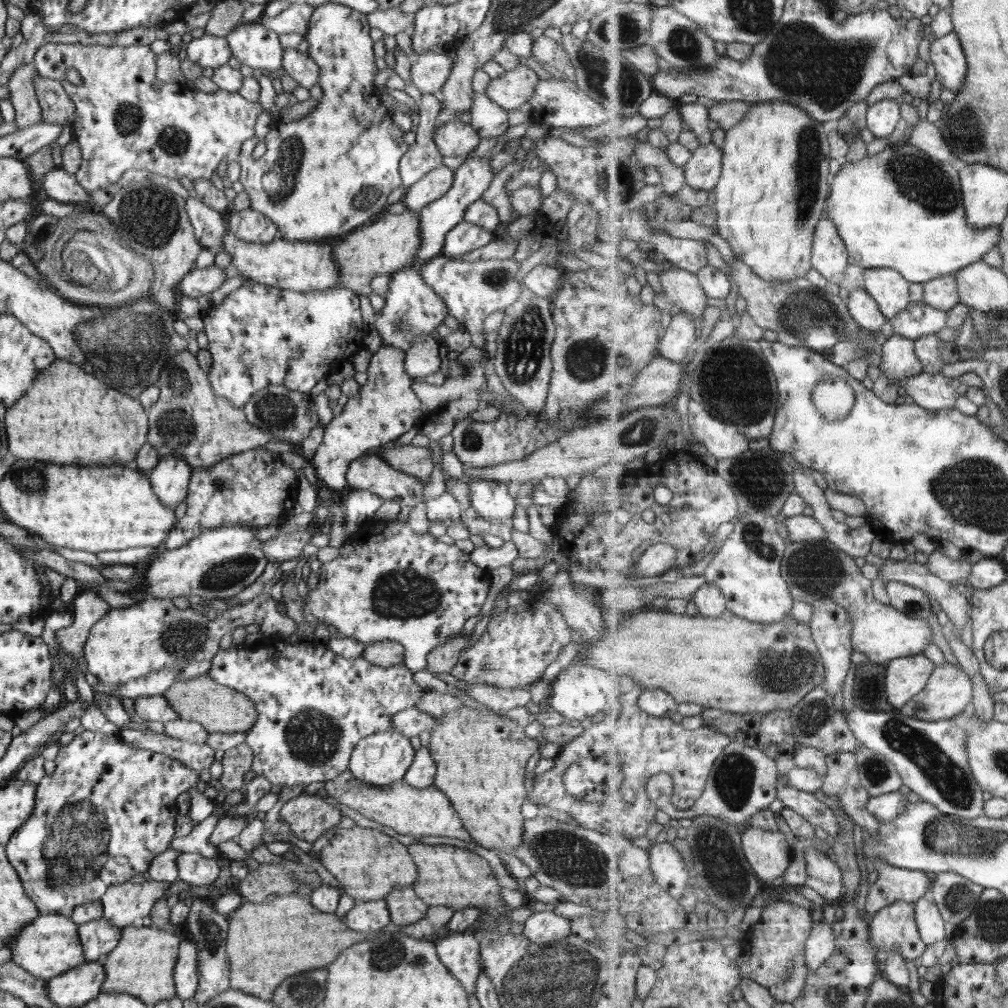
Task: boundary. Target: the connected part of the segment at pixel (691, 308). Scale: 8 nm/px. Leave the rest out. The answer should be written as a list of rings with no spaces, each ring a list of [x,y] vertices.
[[[665,268],[660,278],[668,297],[686,311],[705,316],[705,310],[712,307],[710,306],[712,296],[704,288],[699,273],[685,268]]]

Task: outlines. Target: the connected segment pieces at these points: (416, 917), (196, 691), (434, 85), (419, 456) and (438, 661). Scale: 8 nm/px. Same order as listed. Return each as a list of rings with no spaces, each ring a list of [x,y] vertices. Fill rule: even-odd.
[[[398,887],[384,900],[387,902],[391,922],[401,928],[419,922],[429,910],[429,907],[415,894],[415,890],[411,887]]]
[[[207,673],[192,679],[176,679],[164,694],[164,698],[180,715],[180,719],[198,722],[209,733],[246,733],[254,726],[254,722],[258,718],[255,703],[250,698],[244,696],[242,692],[237,692],[232,688],[214,682]]]
[[[434,50],[413,57],[410,84],[421,93],[439,94],[450,77],[452,60],[446,53]]]
[[[384,445],[385,450],[378,456],[383,458],[391,468],[400,472],[406,472],[409,476],[416,478],[424,487],[430,482],[430,474],[434,470],[431,450],[413,446],[394,446],[392,448]]]
[[[462,630],[448,642],[444,642],[442,646],[434,648],[432,652],[426,656],[427,671],[432,674],[450,674],[452,666],[459,660],[459,656],[468,646],[472,639],[473,632],[469,635],[461,634]]]

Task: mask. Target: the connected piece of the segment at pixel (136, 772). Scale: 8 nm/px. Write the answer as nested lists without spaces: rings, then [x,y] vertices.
[[[94,720],[94,730],[84,730],[80,734],[76,734],[71,742],[62,745],[58,743],[58,754],[55,756],[56,767],[51,776],[44,775],[44,778],[37,784],[35,794],[35,805],[28,820],[22,824],[8,840],[5,846],[5,853],[8,860],[12,863],[18,877],[22,880],[24,890],[29,900],[34,902],[38,908],[39,915],[61,915],[71,917],[73,909],[78,906],[92,903],[93,901],[101,901],[108,887],[113,884],[125,883],[138,874],[144,874],[150,866],[151,860],[158,856],[162,851],[169,848],[171,840],[174,838],[176,817],[179,814],[176,807],[176,798],[182,792],[188,791],[194,786],[202,786],[201,772],[192,770],[179,760],[170,758],[165,754],[154,752],[148,749],[142,749],[134,745],[126,743],[121,735],[117,732],[112,734],[112,724],[107,720]]]

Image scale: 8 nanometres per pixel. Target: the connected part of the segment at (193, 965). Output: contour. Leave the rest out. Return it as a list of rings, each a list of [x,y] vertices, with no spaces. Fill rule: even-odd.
[[[192,942],[179,944],[179,958],[174,970],[176,994],[184,1001],[193,998],[198,990],[199,955],[198,947]]]

